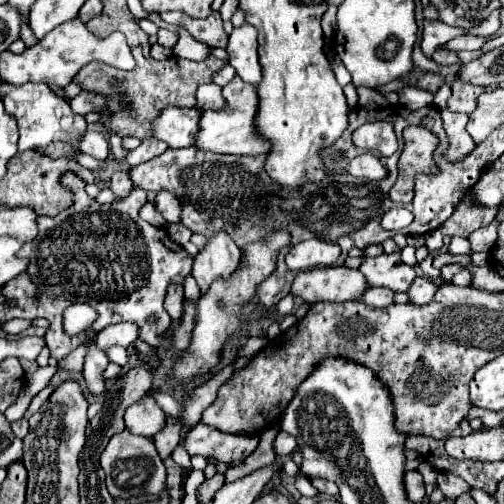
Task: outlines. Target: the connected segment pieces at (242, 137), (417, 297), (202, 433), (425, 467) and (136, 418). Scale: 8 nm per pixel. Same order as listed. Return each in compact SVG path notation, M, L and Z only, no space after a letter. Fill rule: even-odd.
M234 78L230 84L222 88L228 106L224 112L212 112L206 110L200 120L200 132L196 136L196 146L202 150L212 150L218 154L238 154L238 156L256 156L256 154L266 154L270 150L270 142L260 138L256 132L256 110L258 110L258 94L256 86L242 82L240 78Z
M420 276L416 277L414 284L410 286L408 296L410 296L410 302L414 302L414 304L428 304L428 302L432 302L436 290L438 290L438 286L432 280Z
M204 422L194 424L186 430L182 446L190 456L214 456L218 462L236 464L246 460L258 446L258 436L252 434L224 434Z
M422 462L422 464L418 466L418 470L420 470L420 474L424 476L424 482L426 482L426 484L432 484L432 486L436 486L438 470L436 470L432 464L428 464L428 462Z
M148 392L144 398L140 398L140 402L132 404L132 406L126 410L124 420L126 420L126 428L128 428L132 434L152 438L156 432L162 430L162 426L164 426L164 422L166 422L166 414L164 414L164 410L156 404L156 400L152 398L152 394Z

